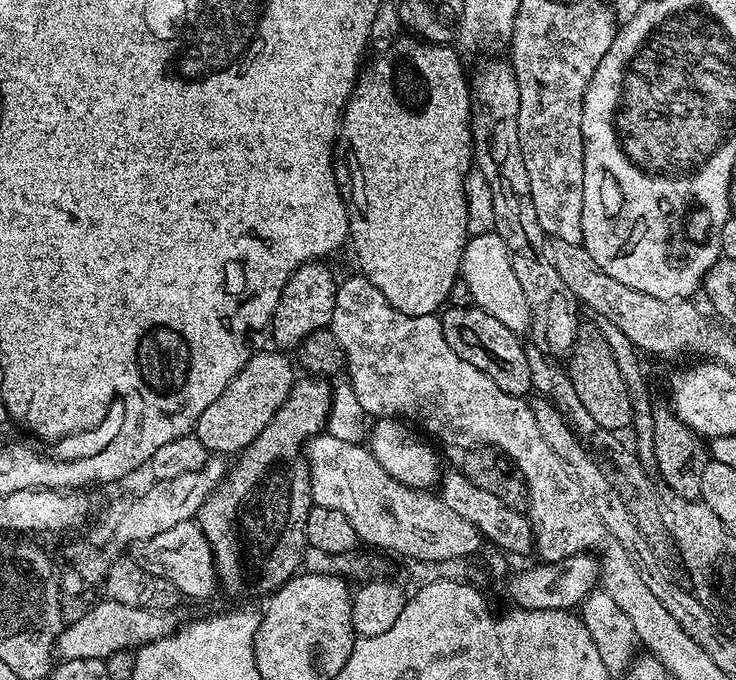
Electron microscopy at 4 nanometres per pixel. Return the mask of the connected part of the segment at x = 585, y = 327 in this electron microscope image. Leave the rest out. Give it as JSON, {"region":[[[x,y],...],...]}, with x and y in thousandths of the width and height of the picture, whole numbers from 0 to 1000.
{"region":[[[789,475],[788,484],[783,487],[783,501],[769,529],[769,546],[791,597],[802,603],[802,610],[807,621],[813,621],[813,626],[844,632],[842,629],[852,631],[857,625],[859,593],[853,569],[845,556],[845,544],[840,544],[840,532],[834,532],[834,515],[829,515],[829,503],[818,497],[808,475]]]}

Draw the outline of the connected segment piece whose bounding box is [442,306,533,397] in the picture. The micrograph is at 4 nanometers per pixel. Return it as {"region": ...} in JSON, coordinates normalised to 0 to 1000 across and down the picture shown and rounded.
{"region":[[[645,450],[610,451],[601,469],[606,503],[611,503],[611,515],[617,515],[622,526],[639,532],[639,538],[649,538],[649,544],[655,544],[655,550],[667,556],[688,579],[716,584],[724,575],[717,521],[713,507],[707,507],[708,496],[702,490],[688,485],[682,474],[666,468],[666,462]]]}

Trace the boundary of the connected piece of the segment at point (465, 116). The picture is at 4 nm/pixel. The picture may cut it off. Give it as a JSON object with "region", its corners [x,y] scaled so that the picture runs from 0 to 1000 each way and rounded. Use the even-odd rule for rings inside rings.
{"region":[[[539,56],[529,71],[520,72],[505,96],[496,99],[488,107],[484,131],[467,154],[462,174],[459,196],[461,222],[467,222],[467,241],[473,246],[473,271],[478,275],[476,299],[473,300],[473,344],[476,365],[484,369],[484,382],[489,387],[488,404],[500,410],[514,426],[519,426],[519,438],[553,465],[586,465],[596,460],[609,447],[611,421],[625,406],[625,387],[630,365],[636,359],[635,335],[635,285],[630,271],[637,253],[644,247],[644,207],[641,203],[641,174],[644,169],[644,135],[639,118],[630,113],[630,100],[625,96],[626,78],[609,65],[584,65],[569,56],[549,59]]]}

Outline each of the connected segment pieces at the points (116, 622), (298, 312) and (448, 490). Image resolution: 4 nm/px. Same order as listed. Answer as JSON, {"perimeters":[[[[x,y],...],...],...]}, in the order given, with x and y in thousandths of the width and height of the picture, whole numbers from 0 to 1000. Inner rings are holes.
{"perimeters":[[[[145,879],[137,884],[137,888],[128,890],[125,896],[121,893],[110,899],[101,921],[76,940],[73,959],[82,971],[128,968],[140,972],[149,962],[188,956],[194,947],[202,947],[231,934],[242,922],[242,913],[234,897],[171,891],[166,885],[155,885]]],[[[444,387],[413,388],[389,415],[383,426],[383,438],[378,438],[378,450],[372,456],[367,478],[370,500],[375,504],[371,507],[376,513],[401,515],[421,491],[450,478],[459,412],[451,407],[450,397],[440,388]]],[[[605,693],[595,713],[595,728],[601,738],[606,738],[606,744],[611,744],[611,750],[617,750],[626,762],[633,762],[633,768],[644,772],[664,801],[673,801],[697,819],[712,818],[717,810],[724,810],[726,784],[716,757],[707,747],[694,747],[679,732],[671,732],[666,721],[644,715],[644,709],[635,706],[629,693]]]]}

